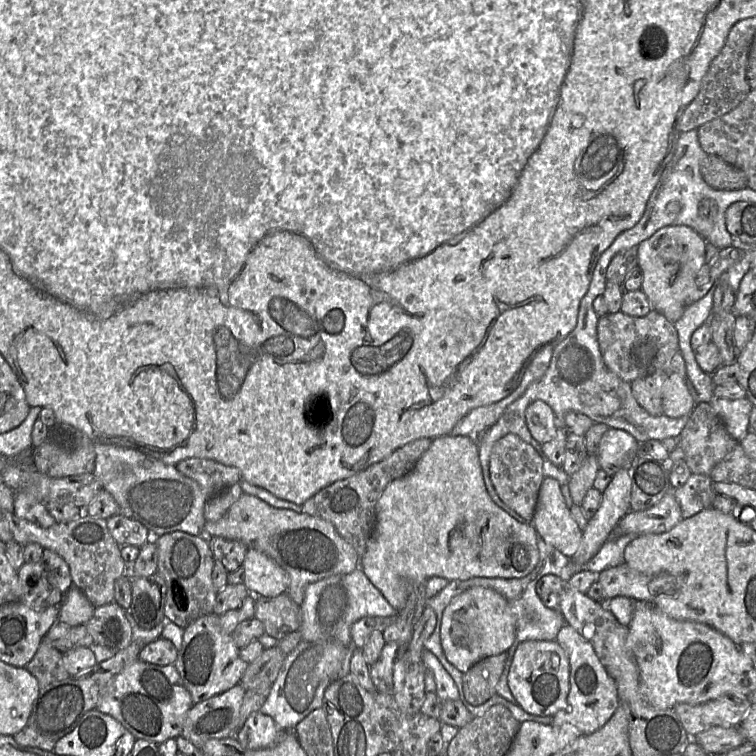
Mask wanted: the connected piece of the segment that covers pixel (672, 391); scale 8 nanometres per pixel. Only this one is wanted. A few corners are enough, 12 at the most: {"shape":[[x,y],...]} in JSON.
{"shape":[[667,372],[663,413],[688,416],[696,405],[684,379]]}

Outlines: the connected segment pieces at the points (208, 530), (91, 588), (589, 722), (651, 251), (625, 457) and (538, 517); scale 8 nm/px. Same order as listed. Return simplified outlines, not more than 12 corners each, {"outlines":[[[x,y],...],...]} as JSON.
{"outlines":[[[242,493],[206,537],[237,540],[307,585],[359,567],[329,521]],[[2,512],[13,540],[62,557],[94,607],[115,602],[128,565],[105,519],[42,528]],[[565,624],[555,639],[569,657],[566,709],[553,725],[582,735],[619,706],[615,681],[592,644]],[[665,226],[637,245],[641,290],[673,324],[680,293],[706,262],[691,227]],[[609,428],[596,459],[609,476],[629,470],[639,443],[628,432]],[[543,479],[531,522],[569,558],[583,532],[556,479]]]}

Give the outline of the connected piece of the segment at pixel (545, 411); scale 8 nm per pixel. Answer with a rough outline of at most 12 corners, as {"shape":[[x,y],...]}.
{"shape":[[535,400],[525,410],[527,427],[539,444],[557,432],[551,407]]}

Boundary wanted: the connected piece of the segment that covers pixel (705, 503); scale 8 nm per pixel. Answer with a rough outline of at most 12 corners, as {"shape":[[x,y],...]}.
{"shape":[[692,473],[674,489],[683,518],[710,508],[711,478]]}

